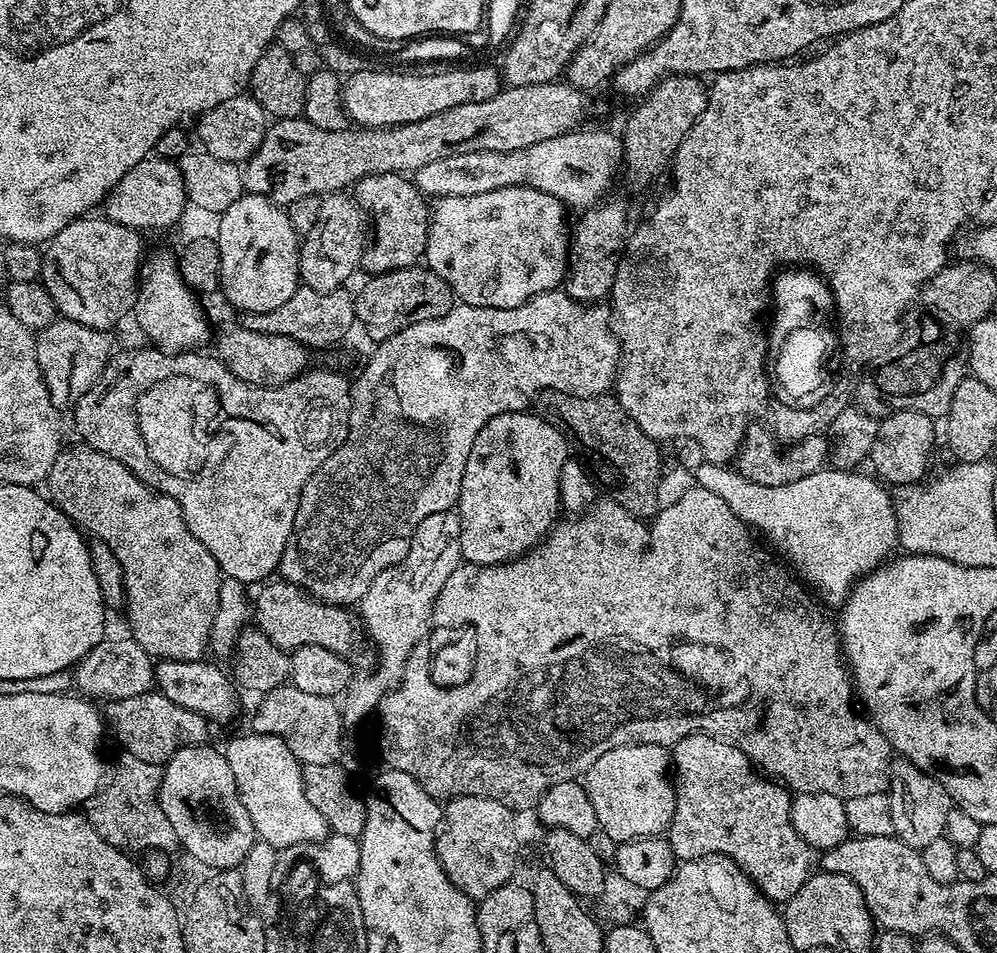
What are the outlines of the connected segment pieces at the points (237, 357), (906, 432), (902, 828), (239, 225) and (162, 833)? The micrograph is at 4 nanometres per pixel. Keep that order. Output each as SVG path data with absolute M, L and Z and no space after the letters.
M243 323L224 324L215 329L214 355L221 360L242 382L246 382L253 390L273 388L290 382L294 377L309 367L309 349L299 344L294 338L282 334L262 334L258 330L246 330Z
M913 408L892 412L879 421L870 464L876 467L875 475L885 485L918 484L929 475L928 467L932 464L932 451L936 448L936 428L932 424L935 424L933 417L916 412Z
M903 758L893 759L892 781L887 790L890 798L890 814L894 817L894 835L906 846L917 850L930 846L934 838L946 833L946 817L954 806L950 794L931 772L914 766Z
M245 194L226 211L219 213L220 225L214 239L222 254L220 287L241 313L265 312L282 306L301 287L300 240L290 226L287 211L264 196Z
M121 751L119 755L120 757L110 764L112 784L103 785L98 799L87 809L88 820L94 826L94 830L98 830L98 834L102 834L106 842L110 842L110 846L121 850L169 850L168 848L172 847L175 849L178 841L174 834L174 826L170 826L170 818L162 814L160 805L163 767L142 762L142 758L134 758L134 754L126 751Z

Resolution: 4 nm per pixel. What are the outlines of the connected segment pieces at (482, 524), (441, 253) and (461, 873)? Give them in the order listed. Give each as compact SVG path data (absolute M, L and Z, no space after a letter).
M525 410L523 412L507 412L498 414L478 430L478 438L474 438L474 446L470 446L470 458L466 458L466 474L462 474L462 490L458 501L458 515L460 517L460 554L467 563L479 564L507 564L509 560L515 560L517 556L523 556L526 552L531 552L541 540L547 536L553 524L557 523L558 515L556 511L561 511L559 496L559 475L562 474L562 466L569 459L569 441L565 440L563 434L554 430L550 422L546 422L537 416L535 411Z
M503 188L502 190L490 190L486 194L474 194L470 198L458 198L457 196L441 196L431 205L430 219L428 221L428 241L423 259L426 266L452 291L453 297L461 304L470 306L482 306L483 308L513 308L522 306L530 298L534 298L543 292L555 292L565 283L568 270L568 250L570 247L570 220L564 217L566 206L558 198L546 194L537 188Z
M458 796L443 805L440 825L436 828L436 853L450 882L454 882L454 886L458 886L458 890L465 892L474 902L513 879L512 871L516 868L516 824L512 816L513 809L490 798Z

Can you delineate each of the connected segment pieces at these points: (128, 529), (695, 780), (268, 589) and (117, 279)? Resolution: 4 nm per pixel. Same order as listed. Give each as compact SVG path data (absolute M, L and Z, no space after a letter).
M76 442L73 448L61 447L58 458L54 458L54 466L50 466L50 474L46 481L46 495L56 507L62 510L62 514L66 514L72 519L77 528L85 533L93 532L91 535L95 539L106 542L106 546L110 546L110 550L114 550L119 564L122 565L124 575L124 585L126 586L124 602L126 613L128 612L128 628L132 631L129 632L131 639L136 640L138 646L142 646L142 650L146 650L148 655L157 661L201 659L209 651L210 626L214 626L214 610L218 610L218 586L222 573L218 562L214 562L214 554L210 554L210 550L206 550L206 546L202 546L202 542L198 542L198 538L194 538L194 534L190 534L178 502L174 502L174 498L170 498L166 494L154 491L149 484L143 484L130 469L122 466L122 462L118 462L118 458L110 458L110 454L102 454L98 450L89 448L83 442Z
M695 732L682 738L670 749L670 768L674 773L676 805L674 818L668 824L666 838L677 861L697 860L710 854L722 854L738 865L767 900L783 906L787 904L812 875L814 850L794 830L792 796L783 784L764 774L757 774L746 753L718 736Z
M283 578L265 583L260 590L254 596L254 624L266 638L270 638L270 642L274 642L274 646L285 650L300 648L304 644L326 646L326 650L348 658L362 641L362 625L355 611L317 600Z
M85 214L47 241L38 280L50 298L54 298L57 313L63 319L101 330L112 330L127 312L129 315L136 306L138 281L146 256L140 236L143 235L137 229L122 226L103 215Z

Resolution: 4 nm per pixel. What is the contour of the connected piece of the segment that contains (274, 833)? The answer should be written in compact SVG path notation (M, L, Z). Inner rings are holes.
M246 732L224 748L242 804L254 822L257 837L283 850L296 844L316 843L329 835L325 818L306 798L303 765L286 742L276 735Z

